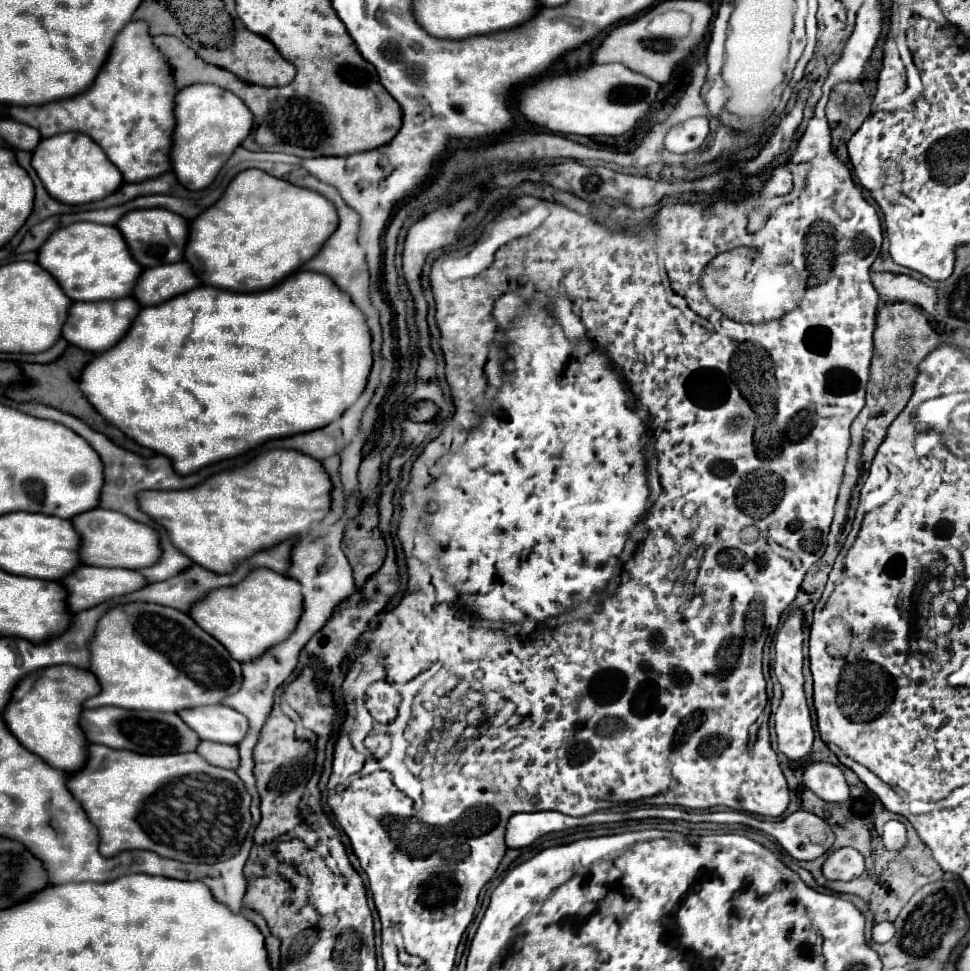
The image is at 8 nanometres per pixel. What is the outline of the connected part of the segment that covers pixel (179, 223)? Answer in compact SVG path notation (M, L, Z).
M136 209L128 211L116 223L118 231L126 239L130 255L142 267L154 267L158 263L178 263L184 255L184 245L188 239L188 221L166 209Z

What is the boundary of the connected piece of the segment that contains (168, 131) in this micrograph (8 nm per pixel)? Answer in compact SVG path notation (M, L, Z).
M144 21L128 23L116 37L108 59L98 71L94 83L84 93L78 93L68 99L50 101L40 107L10 107L10 117L34 127L42 137L50 137L66 131L80 131L94 139L94 135L104 135L98 145L106 151L108 159L120 169L126 183L138 183L144 179L158 177L170 171L170 145L172 145L172 129L174 129L174 79L170 79L170 67L162 59L162 53L154 47L152 37L148 35L148 25Z

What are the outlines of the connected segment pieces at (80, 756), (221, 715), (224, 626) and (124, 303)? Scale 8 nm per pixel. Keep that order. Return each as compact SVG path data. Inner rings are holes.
M52 665L22 677L12 691L10 703L4 709L4 721L12 735L32 753L42 757L48 765L74 773L84 767L88 757L88 743L78 725L82 703L100 691L96 677L78 667Z
M202 705L178 711L182 721L198 733L200 739L236 745L246 733L246 717L226 705Z
M266 567L250 571L250 575L236 583L236 587L222 587L218 591L206 593L206 597L194 603L188 611L198 627L218 639L240 663L254 659L254 655L262 655L262 651L266 651L266 647L272 647L274 643L282 643L282 639L286 639L286 635L294 631L300 613L300 583L286 575L266 571Z
M134 297L102 301L102 303L72 303L68 309L68 319L62 327L62 337L68 343L72 343L84 351L92 351L92 353L106 351L108 347L118 343L118 339L122 339L122 335L126 335L126 331L130 329L130 323L138 315L138 311L140 311L140 307L138 307L138 303L134 303Z

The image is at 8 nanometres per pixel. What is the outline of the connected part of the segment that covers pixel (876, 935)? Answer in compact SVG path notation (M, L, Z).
M882 921L882 923L876 923L872 927L872 941L874 943L886 943L894 937L894 925L888 923L888 921Z

